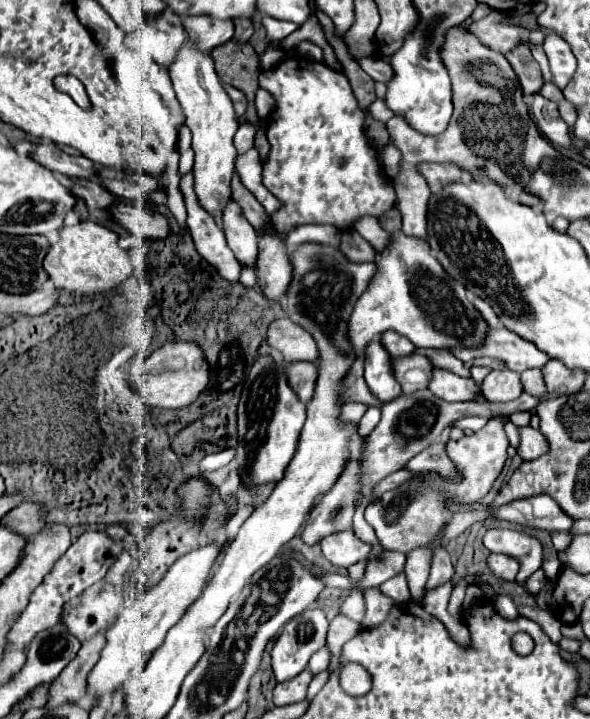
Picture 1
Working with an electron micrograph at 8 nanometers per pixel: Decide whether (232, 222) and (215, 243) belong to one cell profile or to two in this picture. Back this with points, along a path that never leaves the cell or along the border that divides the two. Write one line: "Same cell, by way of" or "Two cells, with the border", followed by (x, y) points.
Two cells, with the border (221, 225), (221, 229), (223, 229), (224, 231), (229, 249), (232, 249), (232, 252), (235, 254), (236, 260), (238, 260), (242, 267)

